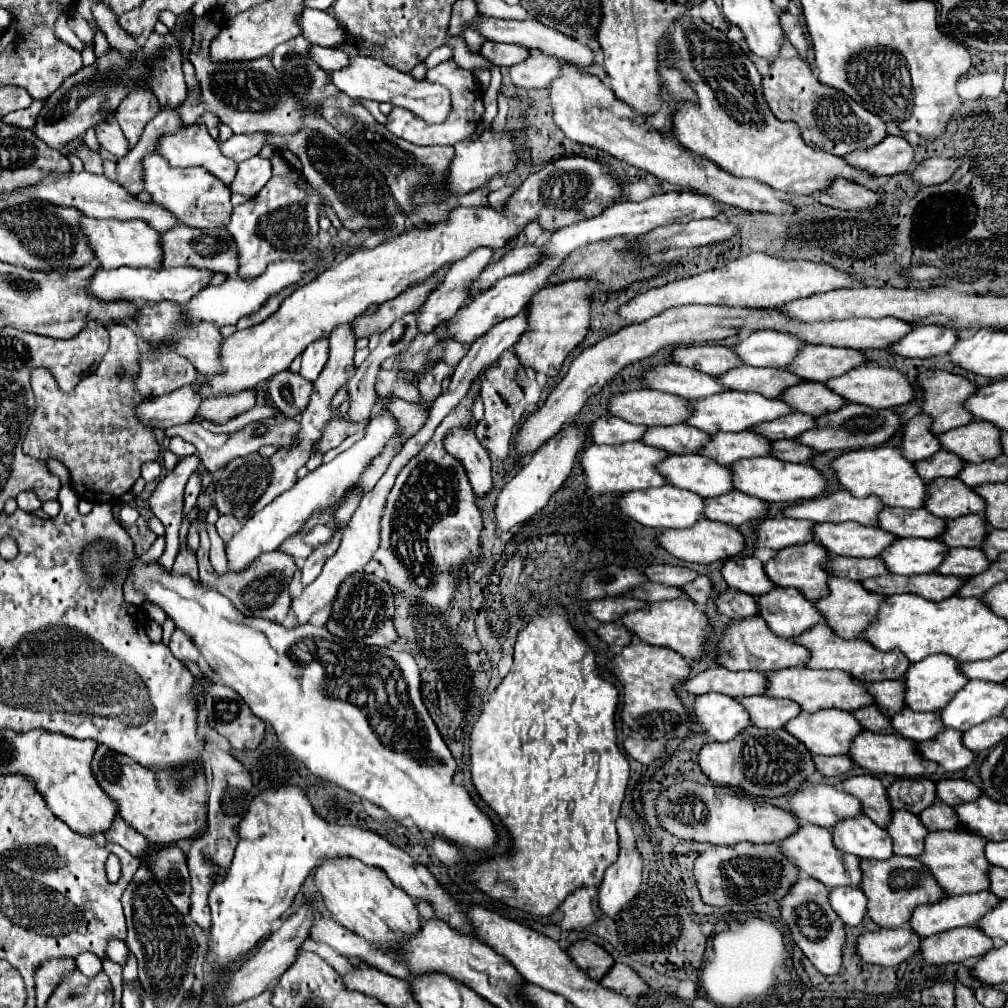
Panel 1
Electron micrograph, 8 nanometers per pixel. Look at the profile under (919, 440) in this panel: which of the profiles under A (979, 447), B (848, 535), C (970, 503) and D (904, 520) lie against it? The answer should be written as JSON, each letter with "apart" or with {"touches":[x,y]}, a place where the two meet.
{"A":{"touches":[938,441]},"B":"apart","C":"apart","D":"apart"}

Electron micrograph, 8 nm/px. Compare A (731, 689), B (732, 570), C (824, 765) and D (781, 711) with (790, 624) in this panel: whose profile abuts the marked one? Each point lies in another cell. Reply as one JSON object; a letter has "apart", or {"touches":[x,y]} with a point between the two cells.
{"A":"apart","B":{"touches":[764,592]},"C":"apart","D":"apart"}

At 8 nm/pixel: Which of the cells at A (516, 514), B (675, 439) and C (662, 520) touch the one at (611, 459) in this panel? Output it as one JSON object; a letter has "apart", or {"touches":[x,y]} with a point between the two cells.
{"A":{"touches":[580,451]},"B":{"touches":[654,447]},"C":{"touches":[644,488]}}

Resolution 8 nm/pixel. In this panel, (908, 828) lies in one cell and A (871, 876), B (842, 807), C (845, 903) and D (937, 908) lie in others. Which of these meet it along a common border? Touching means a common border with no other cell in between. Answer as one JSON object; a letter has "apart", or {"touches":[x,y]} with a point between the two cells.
{"A":{"touches":[905,855]},"B":"apart","C":"apart","D":"apart"}

